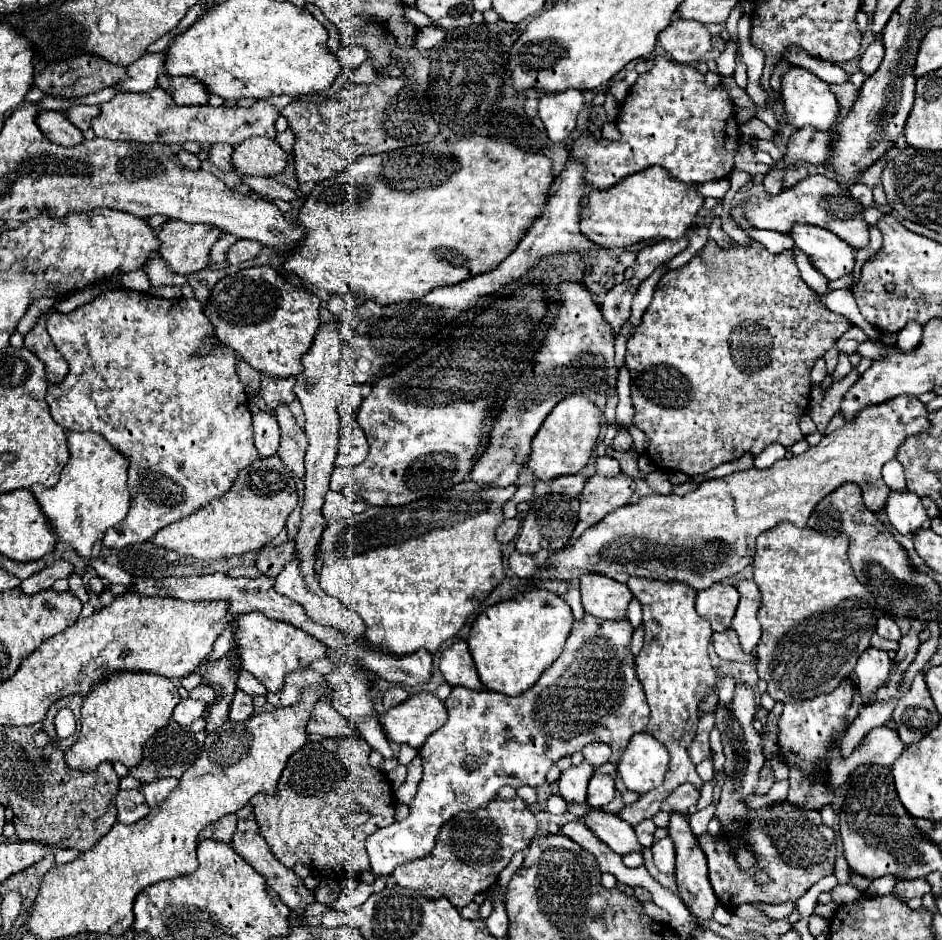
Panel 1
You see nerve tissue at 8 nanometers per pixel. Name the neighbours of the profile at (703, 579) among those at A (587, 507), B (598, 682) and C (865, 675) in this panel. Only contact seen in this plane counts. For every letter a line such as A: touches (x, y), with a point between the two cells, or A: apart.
A: touches (603, 517)
B: apart
C: apart

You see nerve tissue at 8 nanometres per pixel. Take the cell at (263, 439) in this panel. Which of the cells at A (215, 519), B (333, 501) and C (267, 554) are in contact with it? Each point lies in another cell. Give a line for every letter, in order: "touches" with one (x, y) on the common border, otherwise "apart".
A: touches (267, 456)
B: apart
C: apart

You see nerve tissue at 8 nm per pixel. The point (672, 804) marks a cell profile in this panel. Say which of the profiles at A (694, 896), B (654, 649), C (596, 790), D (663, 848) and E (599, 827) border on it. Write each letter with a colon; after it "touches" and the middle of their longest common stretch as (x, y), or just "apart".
A: touches (677, 811)
B: touches (674, 790)
C: apart
D: apart
E: apart

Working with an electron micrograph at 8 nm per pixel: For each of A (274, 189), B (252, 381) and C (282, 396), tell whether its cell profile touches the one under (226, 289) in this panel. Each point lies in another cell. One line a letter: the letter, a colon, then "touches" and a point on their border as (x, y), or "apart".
A: apart
B: touches (251, 366)
C: touches (277, 376)

